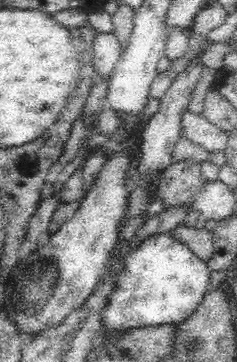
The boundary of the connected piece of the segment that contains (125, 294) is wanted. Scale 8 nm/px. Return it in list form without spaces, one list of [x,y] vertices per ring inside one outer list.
[[[157,232],[146,237],[129,255],[125,267],[117,277],[117,287],[109,295],[103,313],[103,330],[182,323],[197,309],[209,290],[207,263],[197,257],[187,245],[171,232]]]

